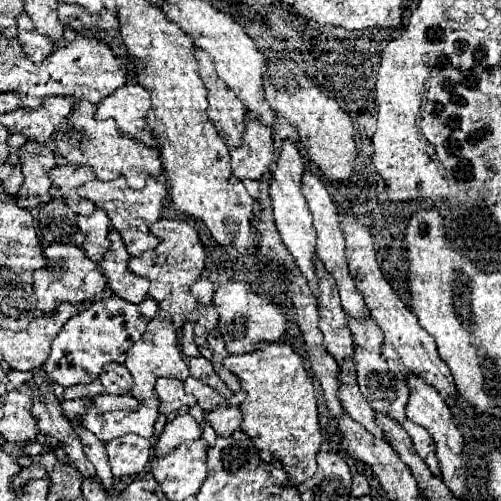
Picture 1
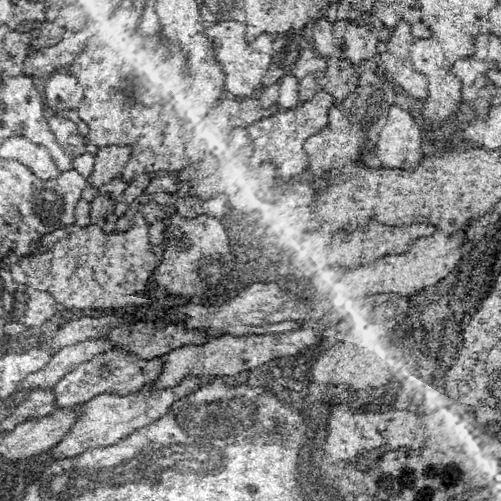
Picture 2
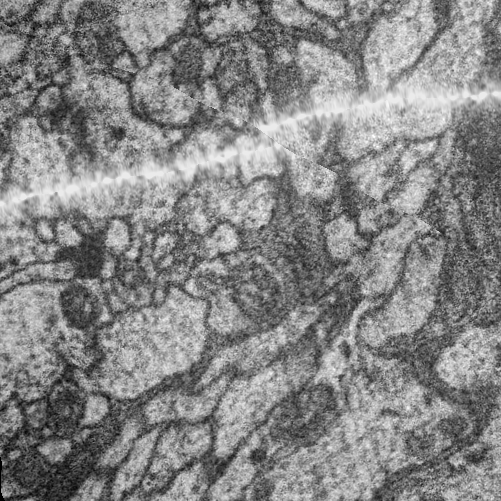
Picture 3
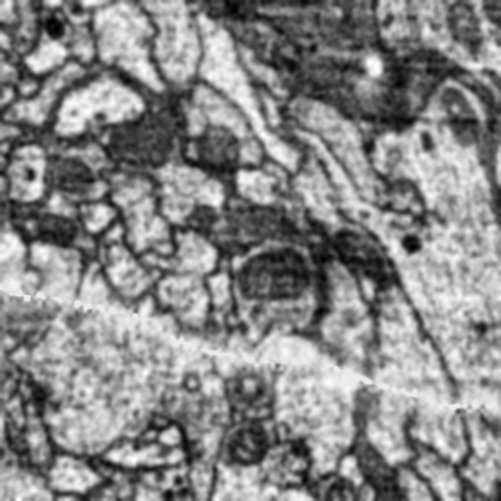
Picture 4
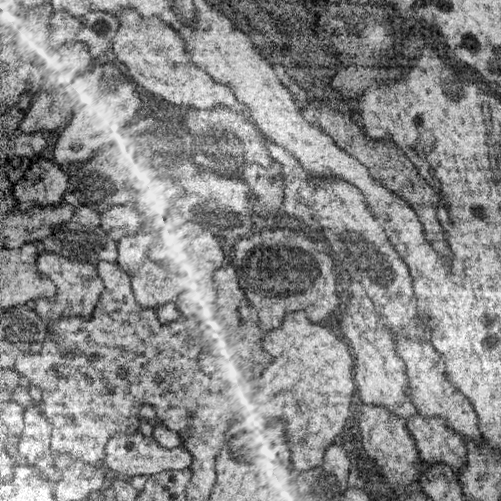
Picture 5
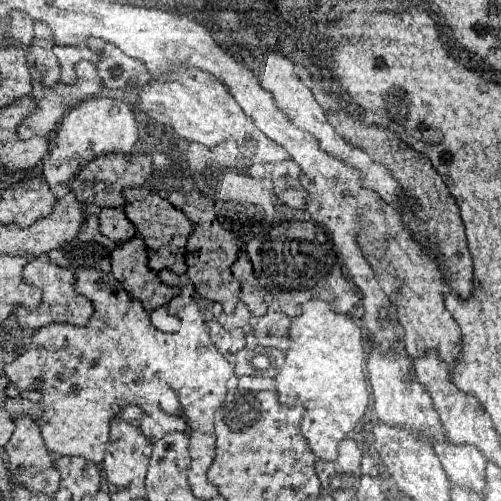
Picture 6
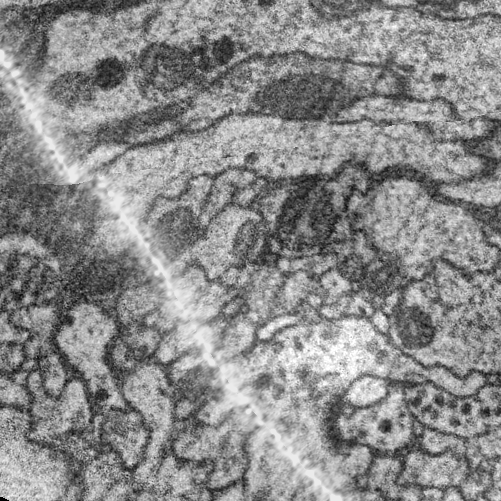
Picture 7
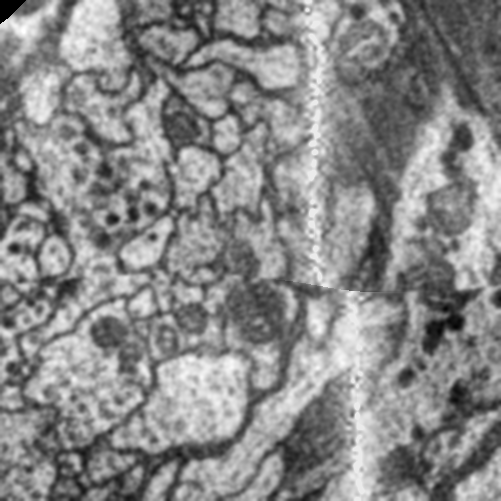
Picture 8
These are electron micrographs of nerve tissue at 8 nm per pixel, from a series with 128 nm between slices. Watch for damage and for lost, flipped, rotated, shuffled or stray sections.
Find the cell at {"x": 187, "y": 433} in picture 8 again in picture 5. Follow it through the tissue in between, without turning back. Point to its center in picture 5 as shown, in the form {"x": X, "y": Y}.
{"x": 311, "y": 384}

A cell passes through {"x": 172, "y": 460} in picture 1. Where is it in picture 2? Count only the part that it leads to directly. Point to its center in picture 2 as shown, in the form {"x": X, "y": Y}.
{"x": 34, "y": 157}

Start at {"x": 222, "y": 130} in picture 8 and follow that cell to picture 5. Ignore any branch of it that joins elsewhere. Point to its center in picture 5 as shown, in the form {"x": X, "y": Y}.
{"x": 120, "y": 221}

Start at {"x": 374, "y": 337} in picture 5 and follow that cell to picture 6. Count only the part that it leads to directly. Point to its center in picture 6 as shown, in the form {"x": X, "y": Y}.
{"x": 400, "y": 401}

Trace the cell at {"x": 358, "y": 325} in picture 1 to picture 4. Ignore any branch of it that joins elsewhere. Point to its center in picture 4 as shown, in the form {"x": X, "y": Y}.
{"x": 435, "y": 422}

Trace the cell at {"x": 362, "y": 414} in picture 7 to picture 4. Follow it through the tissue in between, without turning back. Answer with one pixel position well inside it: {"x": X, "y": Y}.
{"x": 131, "y": 455}

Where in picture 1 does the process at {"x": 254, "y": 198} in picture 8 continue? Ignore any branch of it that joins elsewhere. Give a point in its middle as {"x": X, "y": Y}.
{"x": 131, "y": 211}

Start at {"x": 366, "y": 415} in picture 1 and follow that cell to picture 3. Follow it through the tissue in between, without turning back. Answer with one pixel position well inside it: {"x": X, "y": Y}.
{"x": 128, "y": 475}

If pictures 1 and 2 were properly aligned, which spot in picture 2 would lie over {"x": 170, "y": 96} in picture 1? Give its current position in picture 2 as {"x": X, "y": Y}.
{"x": 400, "y": 187}

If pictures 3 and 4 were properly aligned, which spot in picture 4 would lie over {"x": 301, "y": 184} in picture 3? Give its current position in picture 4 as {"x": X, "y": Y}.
{"x": 186, "y": 197}

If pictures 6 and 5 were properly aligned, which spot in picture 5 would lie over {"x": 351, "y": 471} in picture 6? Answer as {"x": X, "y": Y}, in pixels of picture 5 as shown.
{"x": 340, "y": 480}

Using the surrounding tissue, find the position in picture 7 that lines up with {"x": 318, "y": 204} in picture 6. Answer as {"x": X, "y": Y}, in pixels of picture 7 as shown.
{"x": 256, "y": 174}

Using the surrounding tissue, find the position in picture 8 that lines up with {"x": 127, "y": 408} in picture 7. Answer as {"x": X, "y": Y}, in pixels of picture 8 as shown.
{"x": 195, "y": 57}

